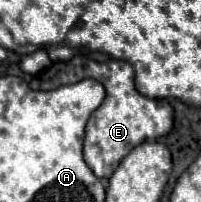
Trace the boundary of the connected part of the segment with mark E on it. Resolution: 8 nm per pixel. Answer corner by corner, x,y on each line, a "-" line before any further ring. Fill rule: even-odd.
76,55
70,61
60,61
36,75
30,81
32,89
50,91
60,87
64,81
80,81
84,77
92,77
100,81
106,89
106,99
100,109
94,111
92,119
86,125
86,139
84,139
84,159
88,167
94,171
96,177
110,177
120,161
140,143
154,141
162,135
168,135
174,127
174,109
168,101
148,99
138,93
134,85
134,67
126,61
106,61
98,63
84,55

